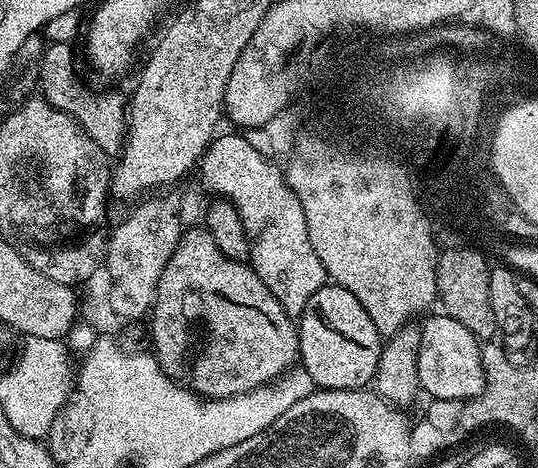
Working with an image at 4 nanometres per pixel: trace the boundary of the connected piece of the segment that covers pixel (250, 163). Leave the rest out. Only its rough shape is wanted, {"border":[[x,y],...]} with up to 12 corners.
{"border":[[246,134],[198,164],[241,213],[257,277],[298,317],[328,282],[305,209]]}

